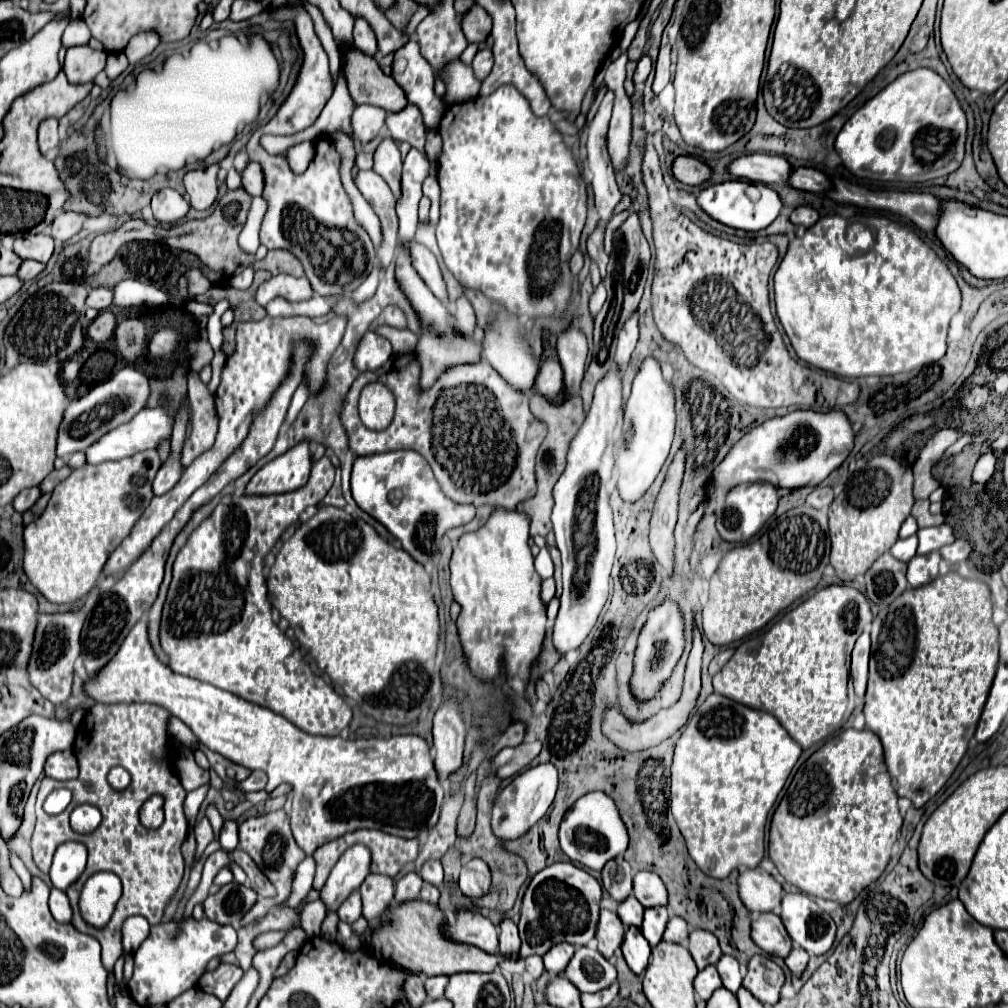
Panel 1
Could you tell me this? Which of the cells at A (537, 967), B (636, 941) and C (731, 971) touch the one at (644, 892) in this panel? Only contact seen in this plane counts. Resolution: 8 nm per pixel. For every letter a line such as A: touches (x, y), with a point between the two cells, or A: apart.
A: apart
B: apart
C: apart

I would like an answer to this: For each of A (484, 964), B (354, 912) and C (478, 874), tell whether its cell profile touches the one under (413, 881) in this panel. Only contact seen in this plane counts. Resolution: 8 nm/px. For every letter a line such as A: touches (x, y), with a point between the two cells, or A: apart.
A: touches (405, 901)
B: apart
C: apart

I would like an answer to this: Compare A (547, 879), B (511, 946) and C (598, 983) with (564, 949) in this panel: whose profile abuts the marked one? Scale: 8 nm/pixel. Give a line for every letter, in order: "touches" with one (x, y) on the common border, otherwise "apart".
A: touches (558, 943)
B: apart
C: touches (568, 961)

